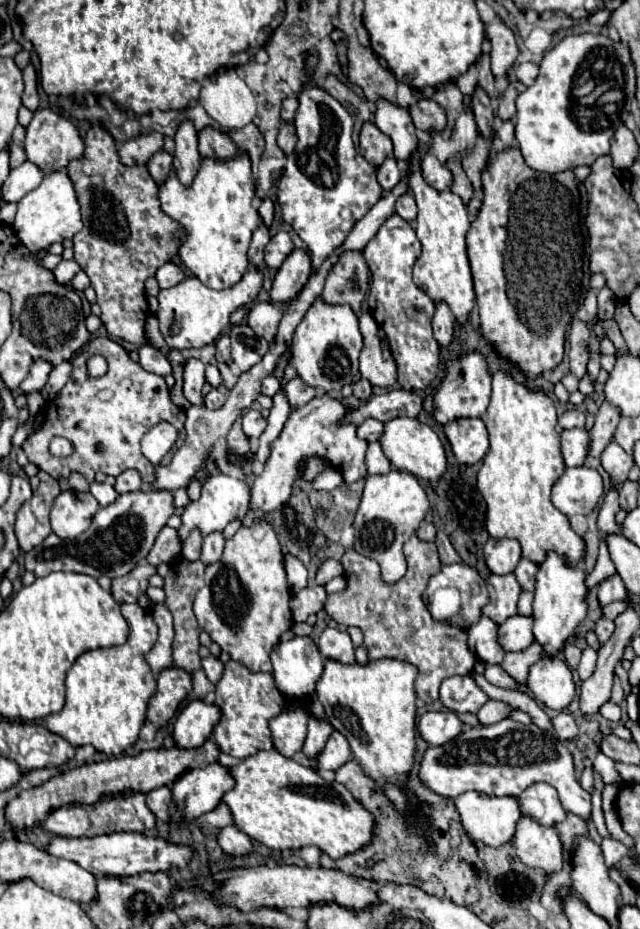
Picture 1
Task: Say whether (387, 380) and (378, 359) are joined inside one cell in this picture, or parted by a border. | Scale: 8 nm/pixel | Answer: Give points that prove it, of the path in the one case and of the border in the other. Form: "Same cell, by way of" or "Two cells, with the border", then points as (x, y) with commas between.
Same cell, by way of (388, 376), (383, 369)

